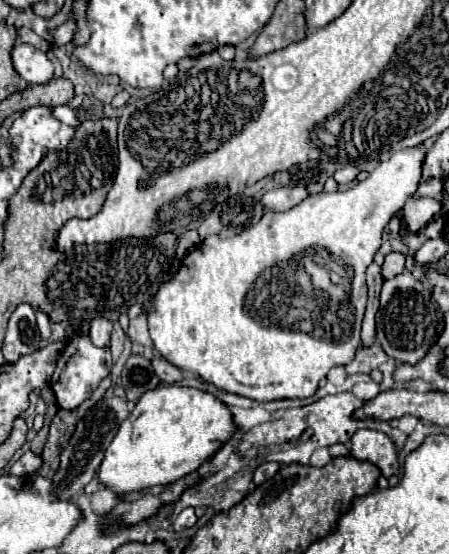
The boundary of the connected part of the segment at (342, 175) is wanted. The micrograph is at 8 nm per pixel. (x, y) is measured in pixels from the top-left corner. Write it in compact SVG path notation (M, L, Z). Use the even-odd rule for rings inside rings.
M344 166L344 168L334 172L334 180L338 184L350 184L352 180L356 180L356 176L358 176L358 168L356 166Z

